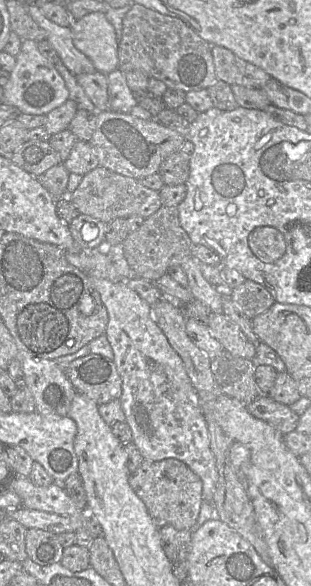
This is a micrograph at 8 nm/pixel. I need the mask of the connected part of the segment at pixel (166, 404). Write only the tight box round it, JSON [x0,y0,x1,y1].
[89,276,218,502]

